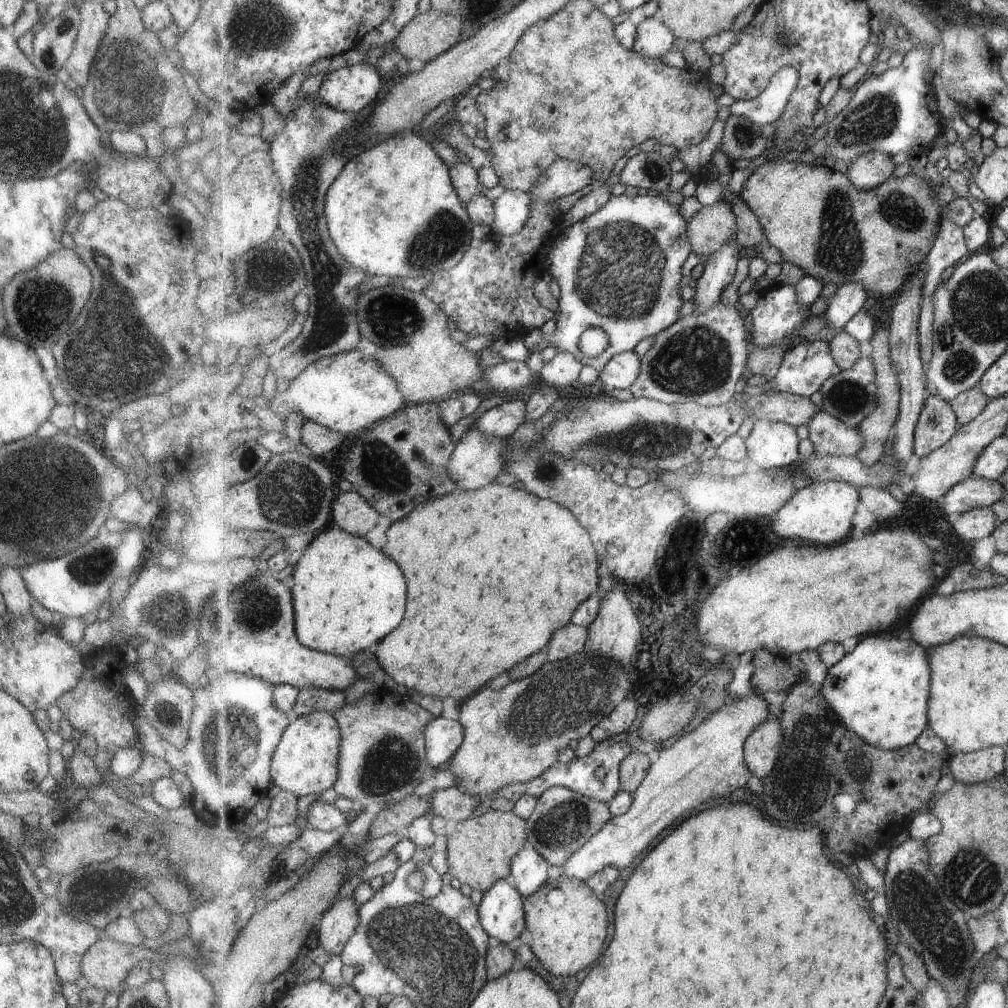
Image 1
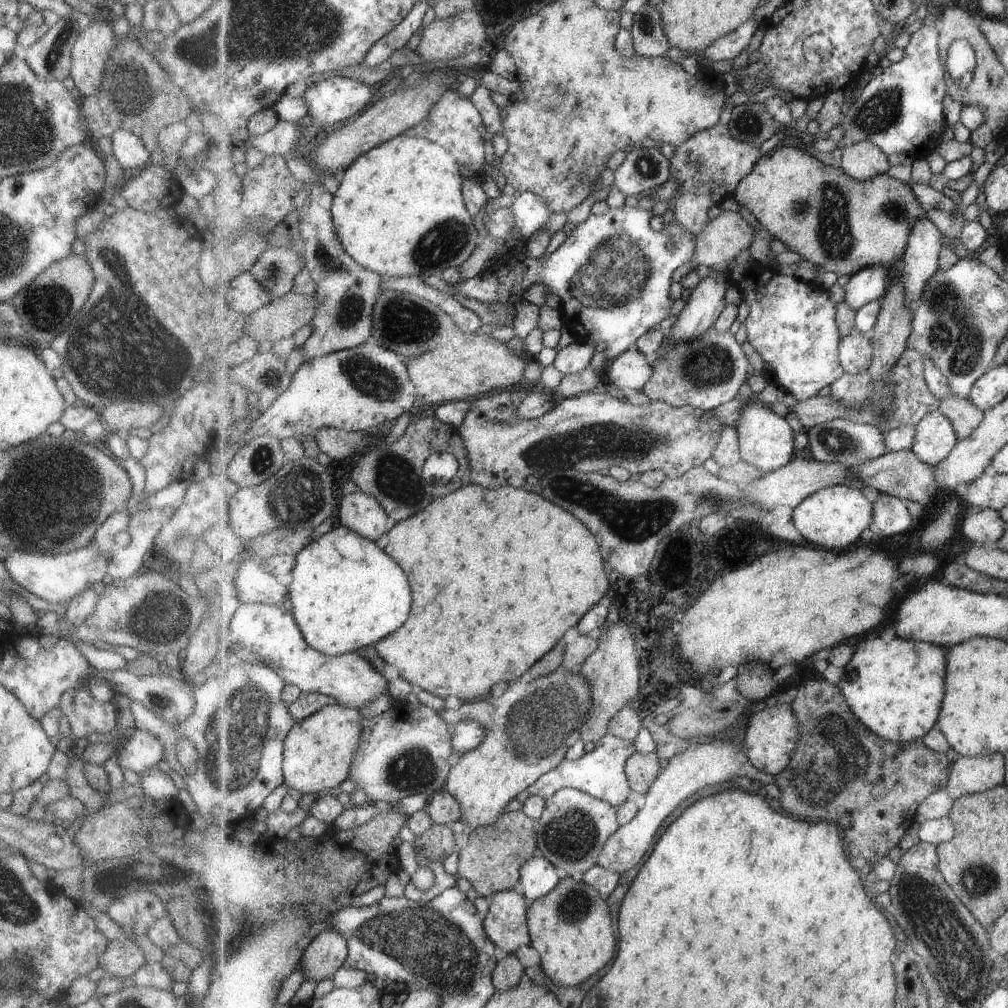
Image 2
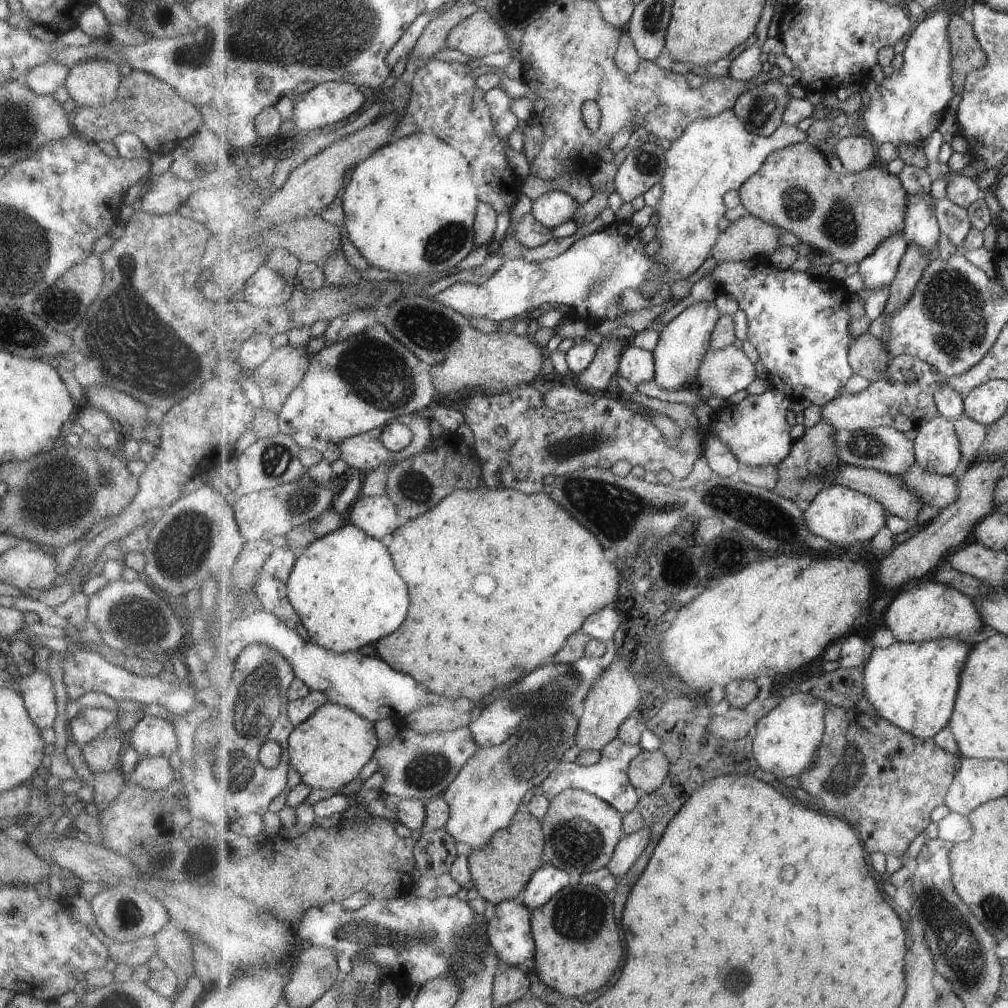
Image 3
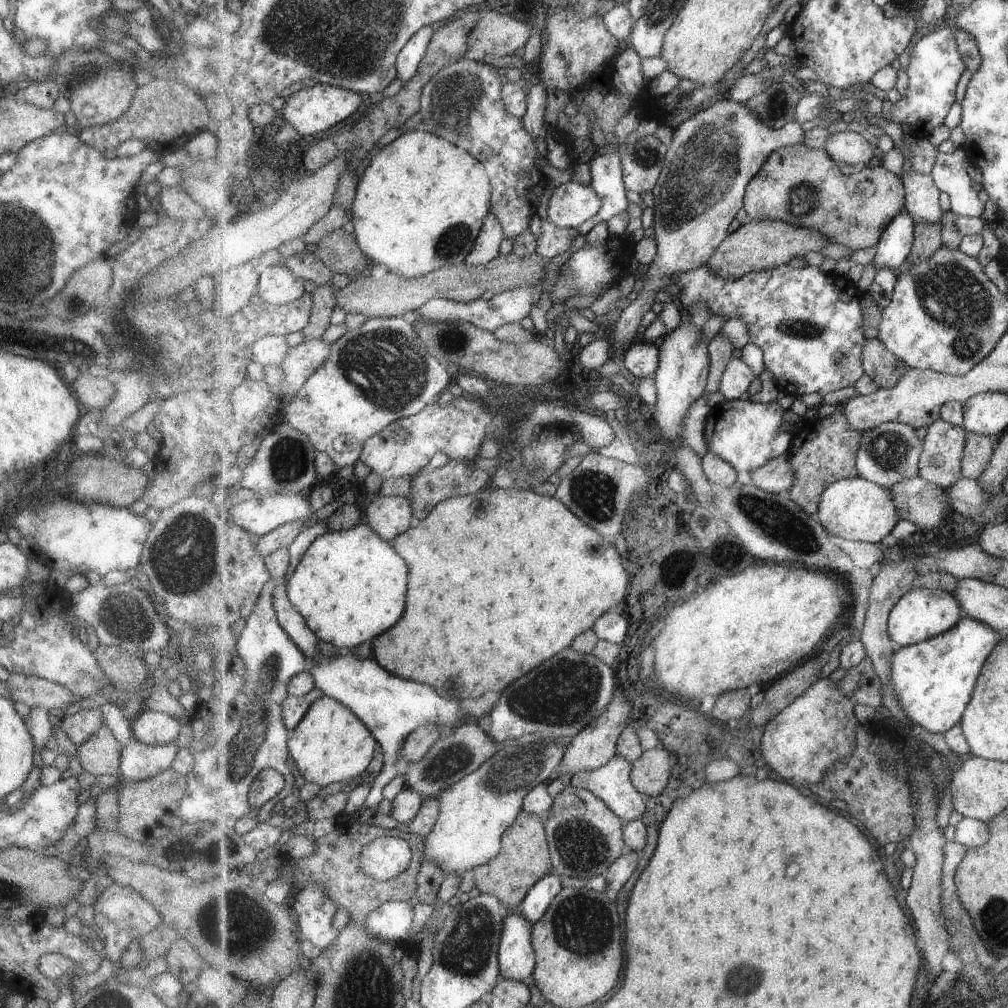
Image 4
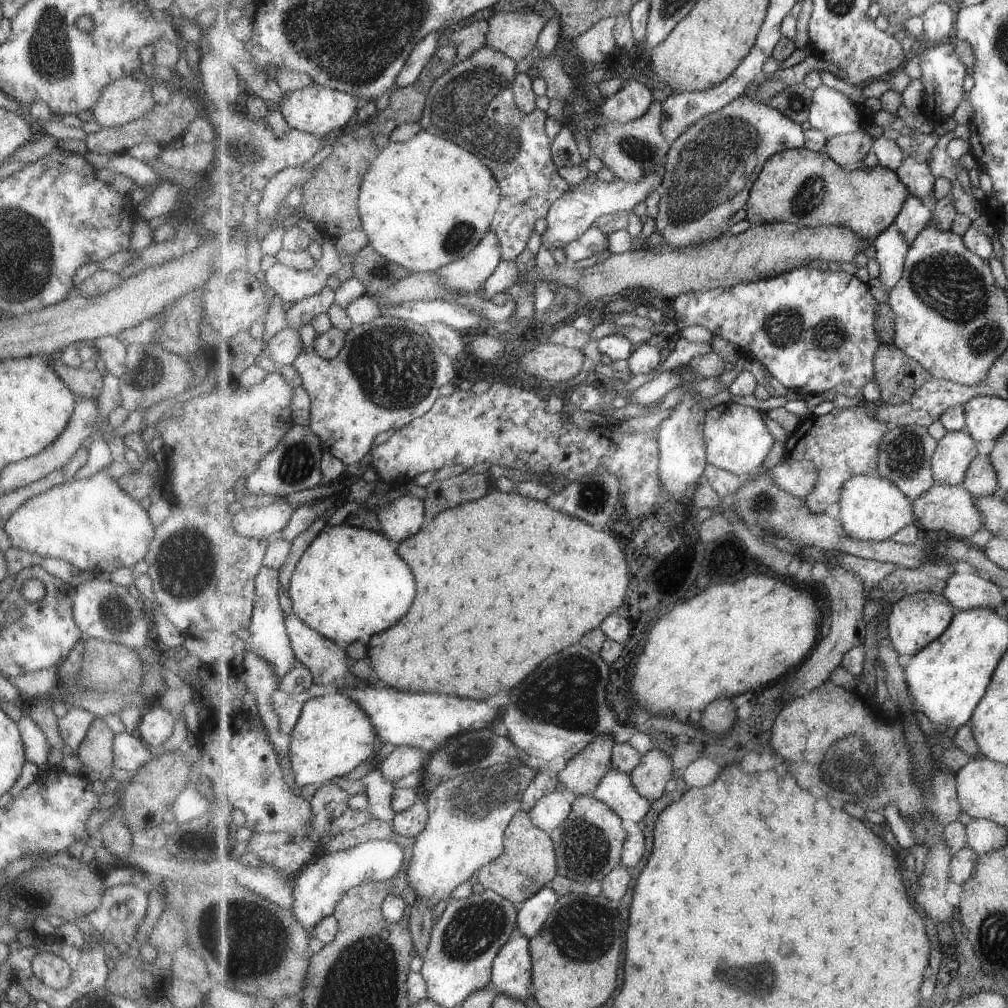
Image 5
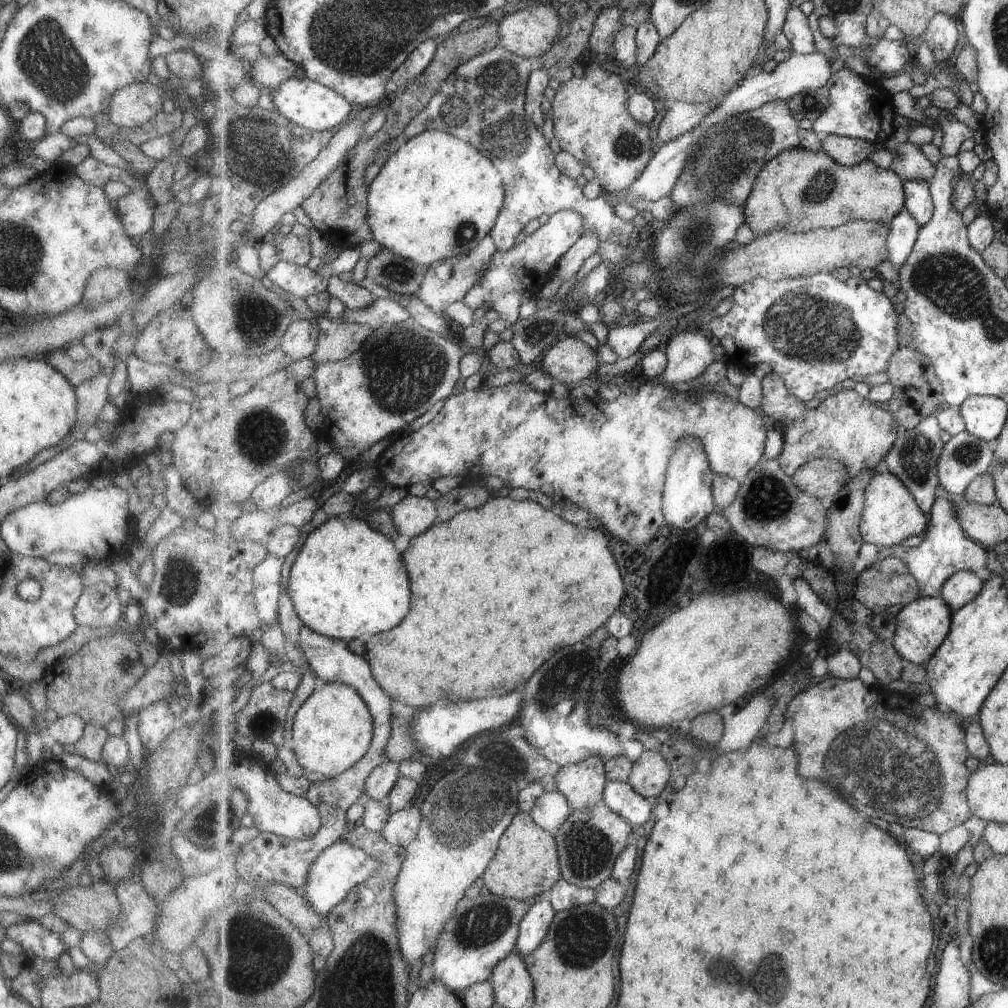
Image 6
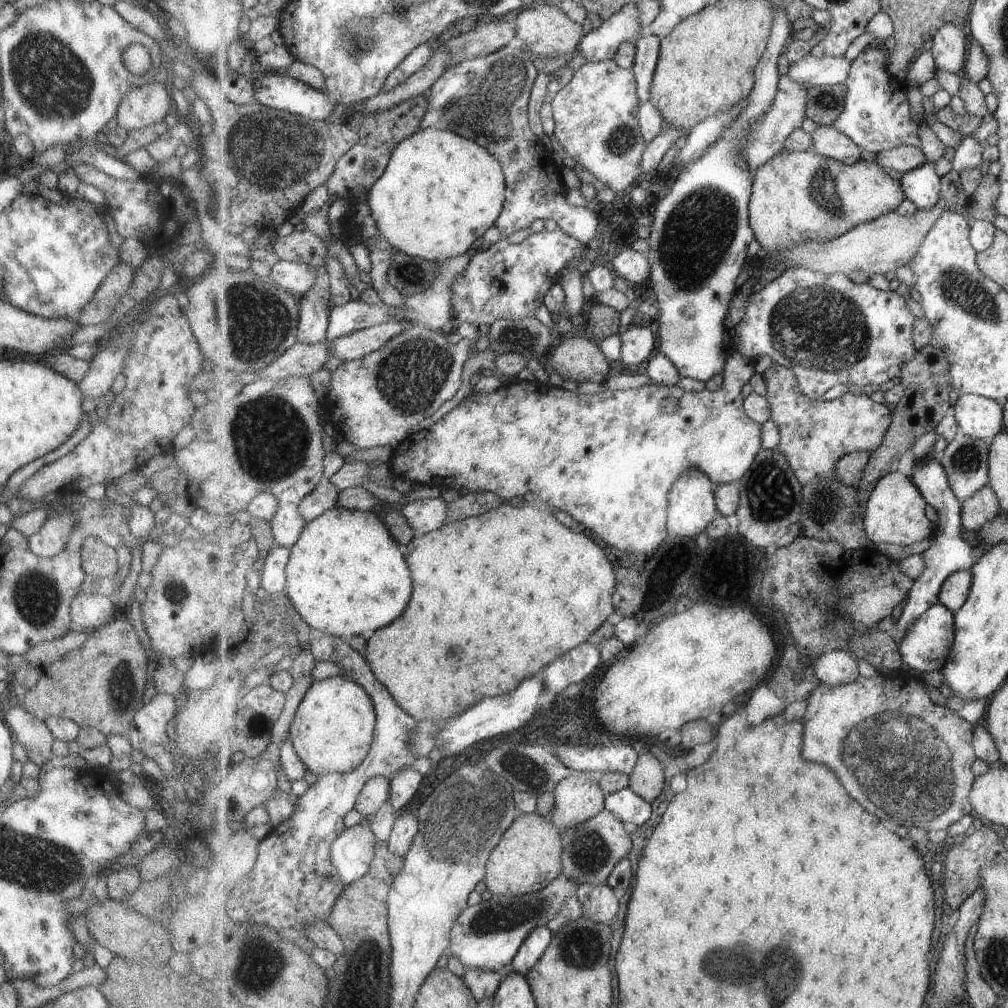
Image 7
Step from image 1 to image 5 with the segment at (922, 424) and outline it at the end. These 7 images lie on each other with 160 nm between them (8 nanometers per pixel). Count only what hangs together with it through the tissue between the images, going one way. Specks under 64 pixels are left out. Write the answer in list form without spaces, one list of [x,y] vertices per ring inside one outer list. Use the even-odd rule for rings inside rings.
[[[967,430],[948,431],[939,440],[932,458],[937,484],[962,485],[978,455],[977,442]]]

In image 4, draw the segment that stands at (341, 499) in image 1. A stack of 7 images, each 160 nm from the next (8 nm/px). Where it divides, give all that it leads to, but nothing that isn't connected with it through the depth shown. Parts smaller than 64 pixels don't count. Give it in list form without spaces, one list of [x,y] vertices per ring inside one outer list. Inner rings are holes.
[[[380,496],[365,508],[367,524],[384,539],[395,540],[416,524],[411,499]]]

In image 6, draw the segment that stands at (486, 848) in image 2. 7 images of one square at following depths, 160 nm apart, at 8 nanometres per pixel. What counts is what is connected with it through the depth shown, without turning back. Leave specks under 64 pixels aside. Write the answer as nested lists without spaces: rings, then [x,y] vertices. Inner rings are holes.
[[[519,810],[510,828],[503,833],[498,853],[482,876],[486,888],[500,897],[526,901],[541,898],[561,878],[562,867],[556,834],[539,826],[530,811]]]

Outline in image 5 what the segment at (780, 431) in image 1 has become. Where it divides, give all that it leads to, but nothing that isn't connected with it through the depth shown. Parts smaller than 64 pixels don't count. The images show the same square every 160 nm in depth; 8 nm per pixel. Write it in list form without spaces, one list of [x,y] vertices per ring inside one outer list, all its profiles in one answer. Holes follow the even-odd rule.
[[[721,403],[706,411],[704,434],[708,446],[708,462],[717,468],[744,478],[753,476],[769,456],[775,438],[769,434],[758,409],[737,403]]]

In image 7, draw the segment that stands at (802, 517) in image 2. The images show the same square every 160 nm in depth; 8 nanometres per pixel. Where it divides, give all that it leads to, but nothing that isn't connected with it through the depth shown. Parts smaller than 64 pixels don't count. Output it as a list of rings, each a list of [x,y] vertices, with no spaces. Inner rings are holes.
[[[897,471],[877,482],[866,502],[864,521],[867,534],[873,545],[879,542],[913,546],[915,542],[933,538],[937,526],[927,511],[929,504],[911,476]]]

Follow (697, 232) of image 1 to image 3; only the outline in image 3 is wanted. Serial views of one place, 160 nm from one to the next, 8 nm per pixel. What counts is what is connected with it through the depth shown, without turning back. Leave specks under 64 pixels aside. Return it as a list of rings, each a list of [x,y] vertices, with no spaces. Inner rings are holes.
[[[746,214],[729,223],[729,226],[719,236],[712,256],[717,262],[731,261],[732,263],[749,263],[753,258],[767,259],[780,247],[779,234],[781,234],[780,226],[764,221],[755,215]]]

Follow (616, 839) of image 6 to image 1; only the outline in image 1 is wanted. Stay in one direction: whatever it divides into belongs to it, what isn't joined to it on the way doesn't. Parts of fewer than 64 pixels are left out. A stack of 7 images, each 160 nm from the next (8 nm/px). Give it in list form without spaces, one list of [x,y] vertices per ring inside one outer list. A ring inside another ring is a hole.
[[[553,787],[538,798],[536,811],[528,818],[528,842],[550,865],[563,867],[570,857],[603,830],[613,817],[608,803],[589,798],[567,787]]]

